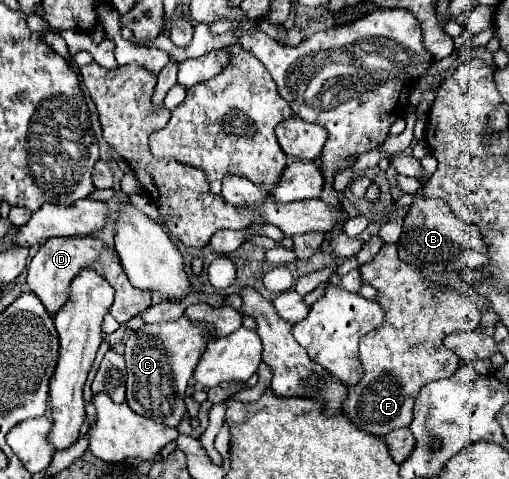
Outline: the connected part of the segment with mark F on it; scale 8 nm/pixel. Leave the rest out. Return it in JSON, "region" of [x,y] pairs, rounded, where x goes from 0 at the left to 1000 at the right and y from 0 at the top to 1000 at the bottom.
{"region":[[[752,514],[725,551],[709,555],[705,568],[709,568],[713,589],[729,593],[741,605],[737,630],[745,630],[745,639],[752,643],[756,672],[705,710],[713,785],[697,806],[682,806],[682,831],[678,831],[674,856],[690,873],[690,881],[701,885],[705,894],[741,910],[756,910],[776,894],[792,894],[807,885],[815,831],[835,802],[862,793],[862,789],[878,789],[898,772],[902,747],[890,735],[874,735],[870,706],[894,689],[937,689],[945,651],[937,647],[933,626],[921,622],[917,614],[886,597],[862,597],[847,589],[843,580],[835,580],[827,564],[819,564],[819,555],[796,551],[780,534],[776,514]]]}

